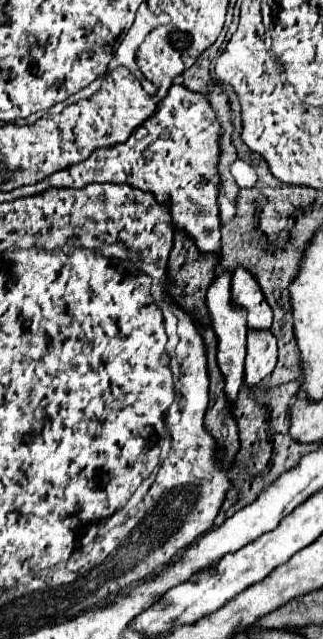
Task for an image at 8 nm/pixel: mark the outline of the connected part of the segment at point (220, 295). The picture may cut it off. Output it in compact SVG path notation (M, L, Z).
M223 271L219 279L213 281L213 285L207 291L207 309L211 317L211 327L217 335L217 365L223 371L225 377L225 399L227 403L235 403L237 391L243 383L243 361L245 361L245 343L247 343L247 329L243 327L243 311L235 311L227 303L227 295L231 295L231 275Z

